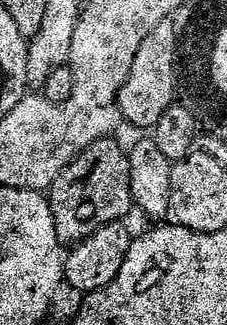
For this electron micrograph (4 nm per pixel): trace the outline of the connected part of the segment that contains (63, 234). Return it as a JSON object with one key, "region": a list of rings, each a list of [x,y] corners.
{"region":[[[113,138],[91,142],[73,157],[70,164],[59,170],[56,178],[49,183],[47,199],[55,234],[65,246],[91,235],[99,226],[120,221],[121,215],[131,208],[126,149],[121,149]]]}

